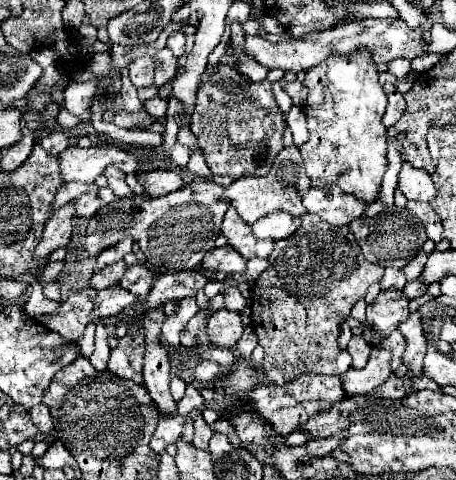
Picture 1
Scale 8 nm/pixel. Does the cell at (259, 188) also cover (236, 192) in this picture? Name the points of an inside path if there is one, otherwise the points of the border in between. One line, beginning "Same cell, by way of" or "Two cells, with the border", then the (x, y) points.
Same cell, by way of (247, 195)

